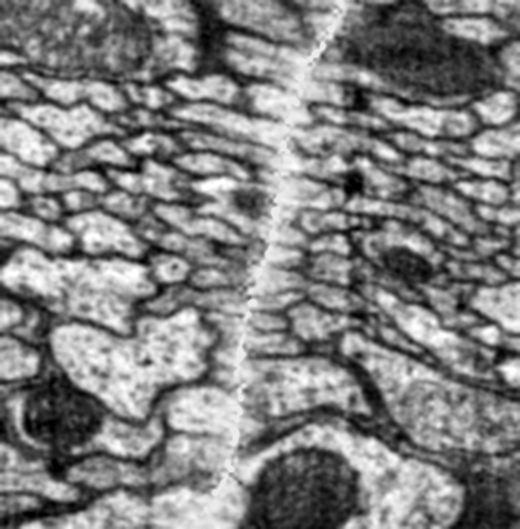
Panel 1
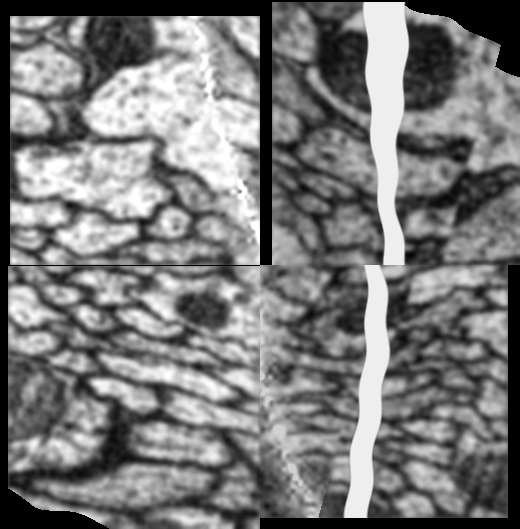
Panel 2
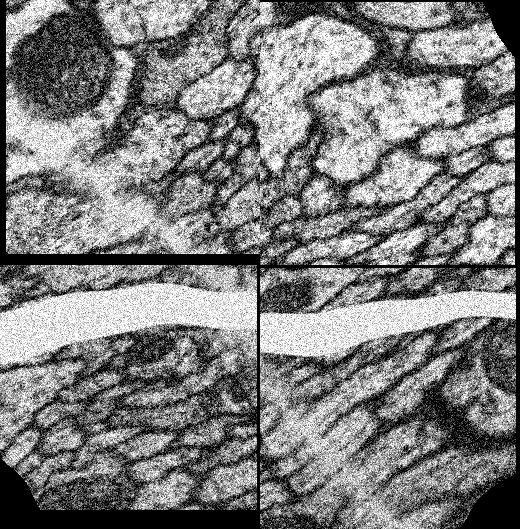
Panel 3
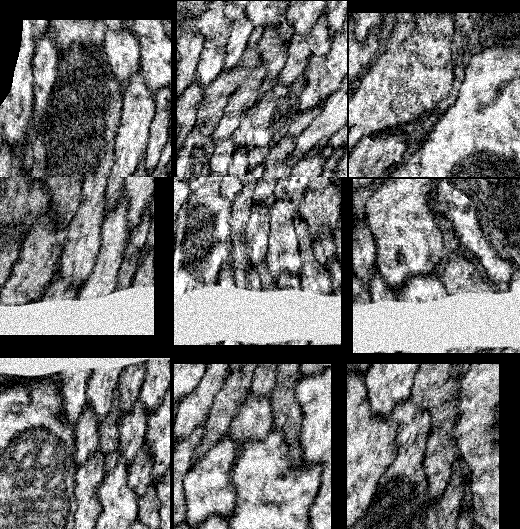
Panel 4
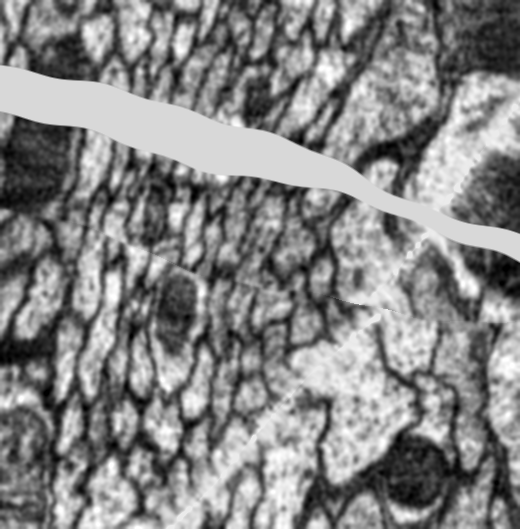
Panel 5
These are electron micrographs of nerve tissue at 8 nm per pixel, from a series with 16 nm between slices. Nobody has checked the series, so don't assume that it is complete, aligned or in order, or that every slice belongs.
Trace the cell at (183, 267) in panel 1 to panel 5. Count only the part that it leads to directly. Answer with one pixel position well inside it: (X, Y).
(253, 397)

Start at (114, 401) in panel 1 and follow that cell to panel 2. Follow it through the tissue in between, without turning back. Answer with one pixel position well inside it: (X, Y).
(163, 98)

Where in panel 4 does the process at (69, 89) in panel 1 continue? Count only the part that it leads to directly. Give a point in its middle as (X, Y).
(89, 478)

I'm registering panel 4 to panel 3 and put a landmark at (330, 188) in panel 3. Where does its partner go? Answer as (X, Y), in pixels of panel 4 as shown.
(252, 433)

